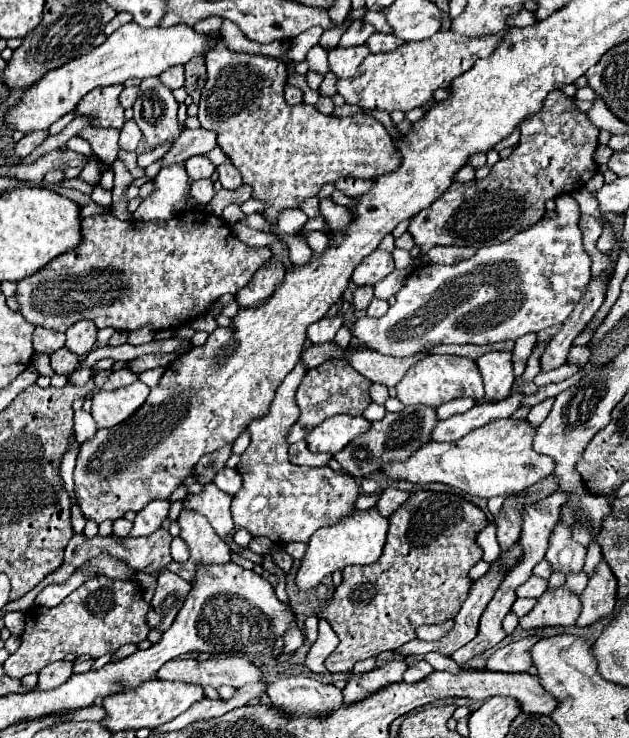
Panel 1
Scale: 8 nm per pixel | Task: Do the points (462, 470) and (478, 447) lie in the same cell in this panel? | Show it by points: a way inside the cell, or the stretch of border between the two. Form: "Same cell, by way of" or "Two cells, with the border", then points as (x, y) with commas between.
Same cell, by way of (478, 463)

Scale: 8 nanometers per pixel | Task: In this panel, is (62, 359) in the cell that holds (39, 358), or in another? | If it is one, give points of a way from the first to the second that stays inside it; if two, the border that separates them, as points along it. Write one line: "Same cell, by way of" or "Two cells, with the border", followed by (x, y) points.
Two cells, with the border (51, 354), (51, 366), (52, 369), (55, 371), (55, 374)

